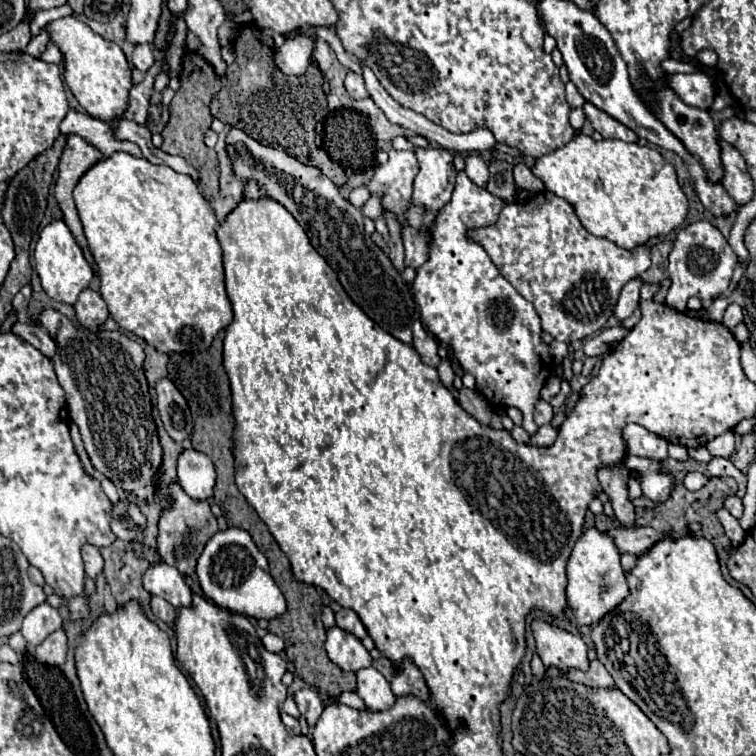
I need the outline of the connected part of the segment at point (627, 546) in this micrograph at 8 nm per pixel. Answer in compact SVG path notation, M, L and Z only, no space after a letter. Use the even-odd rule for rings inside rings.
M618 527L608 531L608 535L614 537L614 543L622 553L634 553L638 557L648 553L648 549L656 545L656 541L662 541L666 537L664 531L658 531L652 527L636 527L636 529Z

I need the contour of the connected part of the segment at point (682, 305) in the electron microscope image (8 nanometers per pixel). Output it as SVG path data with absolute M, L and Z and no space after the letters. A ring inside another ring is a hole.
M698 221L688 227L682 227L676 237L674 249L670 253L668 271L670 271L672 287L666 295L666 303L670 307L674 307L676 311L686 311L686 301L690 297L698 297L702 301L720 297L730 285L736 261L738 261L738 257L732 251L732 247L728 245L728 241L708 221Z

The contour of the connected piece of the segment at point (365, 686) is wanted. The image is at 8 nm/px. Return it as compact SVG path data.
M374 667L360 669L356 673L356 679L358 679L358 691L356 693L366 703L366 707L370 711L384 711L396 703L396 697L390 689L390 683Z

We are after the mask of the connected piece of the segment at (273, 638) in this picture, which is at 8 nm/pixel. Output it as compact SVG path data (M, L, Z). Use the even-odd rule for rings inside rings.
M268 633L268 635L262 639L262 643L264 643L264 647L266 647L268 651L272 651L272 653L282 653L282 651L284 651L284 641L282 641L278 635Z

